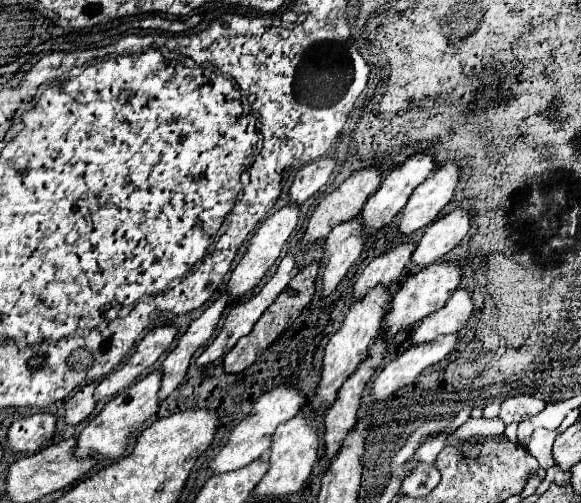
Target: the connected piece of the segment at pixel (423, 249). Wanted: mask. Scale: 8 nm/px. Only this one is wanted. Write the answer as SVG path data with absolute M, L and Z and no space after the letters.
M457 208L447 216L431 222L411 256L411 264L429 266L437 262L443 254L447 254L463 240L469 228L471 228L469 216L467 216L467 210L463 208Z

